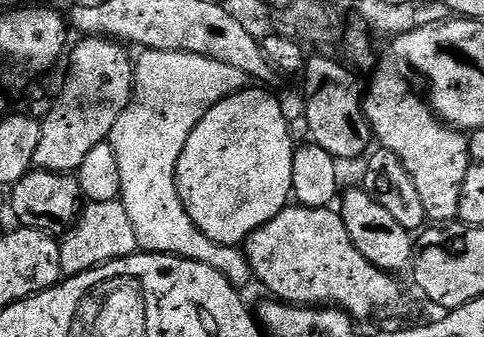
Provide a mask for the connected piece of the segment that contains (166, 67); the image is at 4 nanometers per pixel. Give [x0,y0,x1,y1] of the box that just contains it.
[107,50,254,287]

